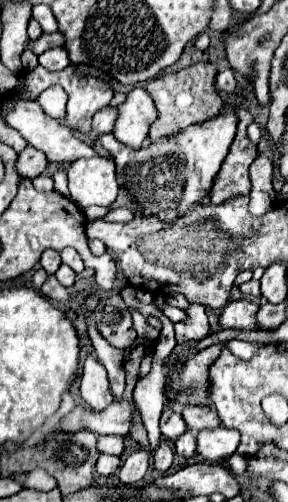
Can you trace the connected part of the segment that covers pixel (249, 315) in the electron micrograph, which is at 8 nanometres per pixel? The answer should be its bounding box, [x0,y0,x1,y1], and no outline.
[218,300,262,330]

